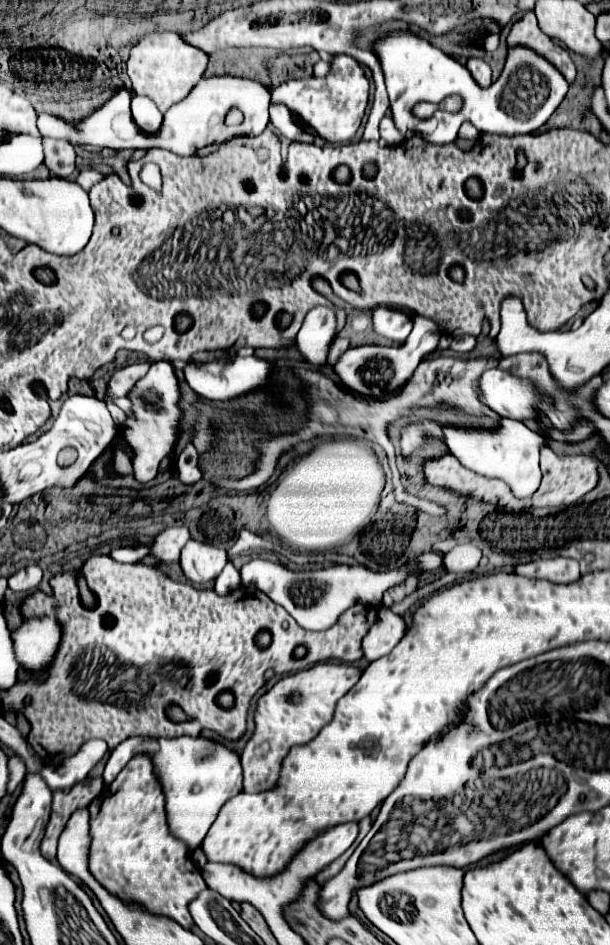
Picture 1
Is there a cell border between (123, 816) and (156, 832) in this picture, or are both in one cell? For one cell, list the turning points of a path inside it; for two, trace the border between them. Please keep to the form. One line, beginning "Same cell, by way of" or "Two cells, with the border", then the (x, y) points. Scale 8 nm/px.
Same cell, by way of (139, 828)

